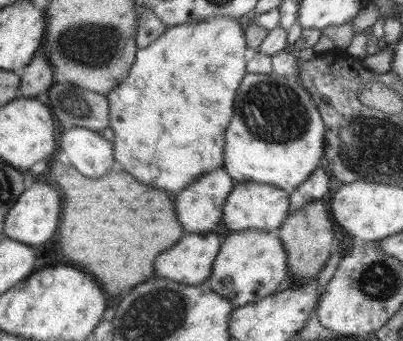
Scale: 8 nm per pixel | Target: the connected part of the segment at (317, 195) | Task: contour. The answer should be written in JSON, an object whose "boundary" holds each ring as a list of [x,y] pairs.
{"boundary":[[[322,165],[318,166],[301,185],[295,188],[292,192],[293,197],[289,200],[289,212],[322,199],[323,195],[329,191],[331,181],[329,174],[323,168]]]}

